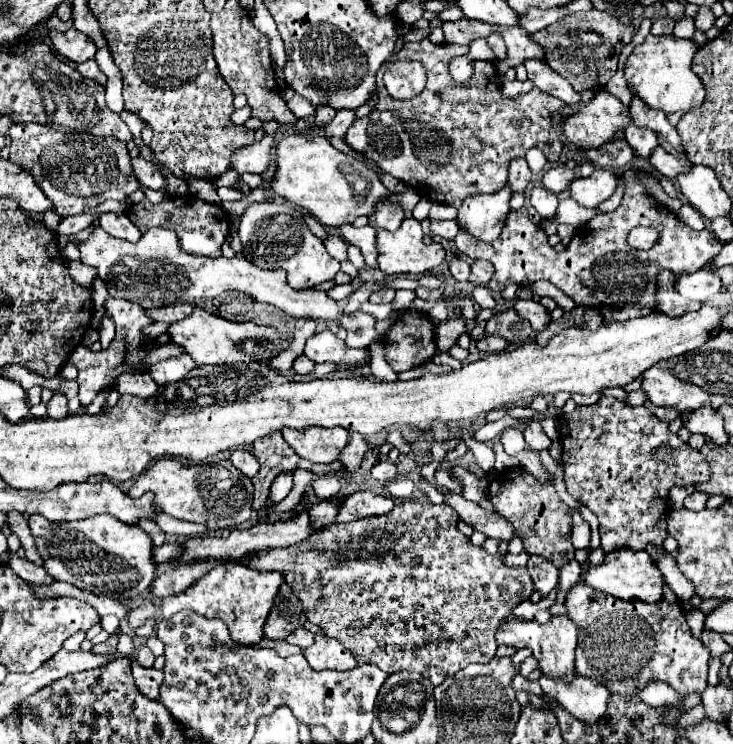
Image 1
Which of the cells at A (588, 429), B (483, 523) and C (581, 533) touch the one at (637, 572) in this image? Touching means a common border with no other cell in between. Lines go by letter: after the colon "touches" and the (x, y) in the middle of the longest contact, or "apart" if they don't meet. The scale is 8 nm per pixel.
A: touches (625, 548)
B: apart
C: apart

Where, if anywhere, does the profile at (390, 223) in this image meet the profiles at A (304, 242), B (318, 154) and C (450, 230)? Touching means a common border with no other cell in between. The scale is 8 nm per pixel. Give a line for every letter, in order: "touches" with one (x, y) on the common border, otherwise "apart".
A: apart
B: touches (378, 206)
C: apart

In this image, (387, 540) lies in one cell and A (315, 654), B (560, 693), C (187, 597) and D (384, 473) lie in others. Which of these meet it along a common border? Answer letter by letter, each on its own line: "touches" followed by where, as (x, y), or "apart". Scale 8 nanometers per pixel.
A: touches (344, 646)
B: apart
C: touches (268, 571)
D: apart

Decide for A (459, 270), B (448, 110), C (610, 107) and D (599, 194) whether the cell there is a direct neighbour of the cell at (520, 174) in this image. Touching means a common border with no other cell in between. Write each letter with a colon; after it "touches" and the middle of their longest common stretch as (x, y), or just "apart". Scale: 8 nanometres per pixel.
A: apart
B: touches (508, 166)
C: apart
D: apart

